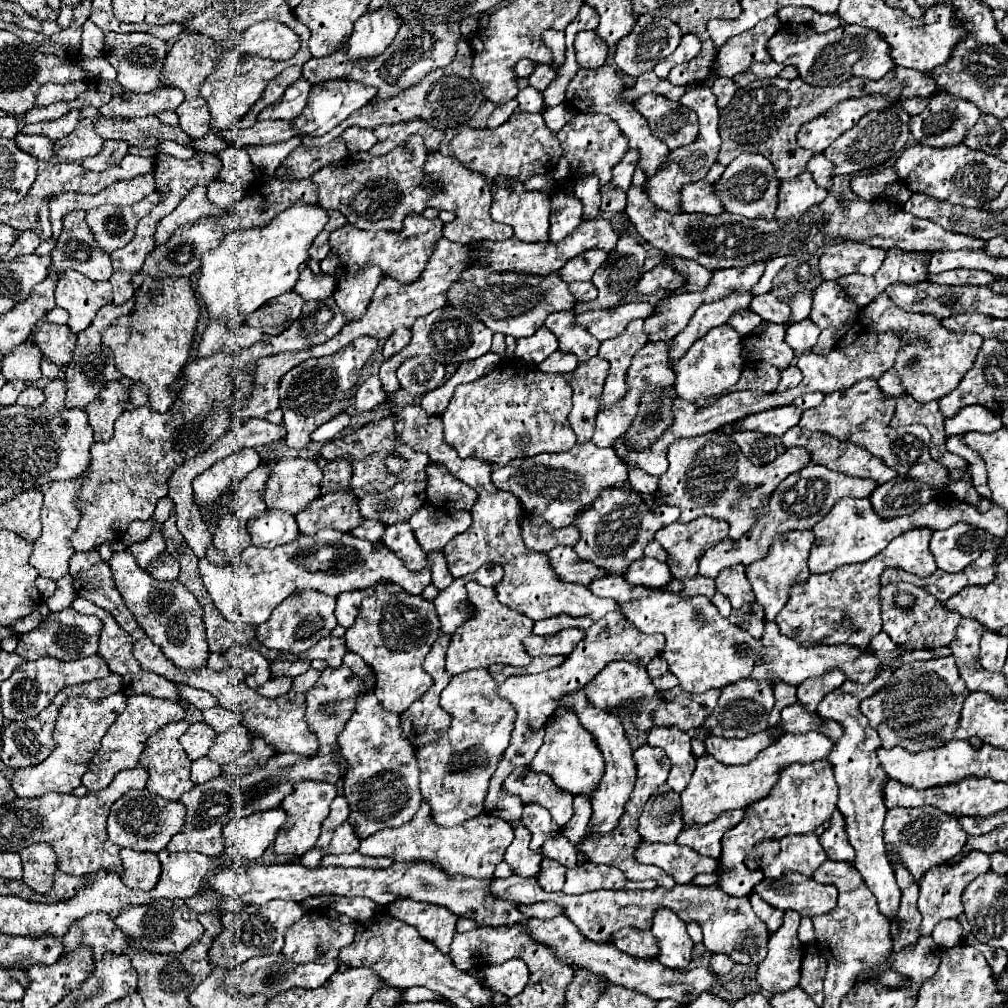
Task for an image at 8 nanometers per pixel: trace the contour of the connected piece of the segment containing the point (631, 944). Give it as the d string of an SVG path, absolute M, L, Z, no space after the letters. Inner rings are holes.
M622 928L620 932L614 934L614 942L620 952L626 952L636 958L658 956L656 938L650 932L644 932L638 928Z

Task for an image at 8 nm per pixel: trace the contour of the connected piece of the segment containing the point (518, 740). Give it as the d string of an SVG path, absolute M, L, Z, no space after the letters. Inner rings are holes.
M608 612L604 618L596 620L586 630L586 636L582 638L582 642L578 642L574 652L566 658L566 662L560 668L542 672L542 674L536 674L536 676L508 676L498 686L498 696L510 700L510 704L516 712L514 732L510 736L510 746L506 748L502 760L498 762L498 768L496 768L494 776L490 778L488 794L486 794L486 800L484 800L484 812L494 814L494 810L500 810L498 816L502 820L506 820L510 824L520 822L522 808L524 808L522 800L518 796L502 792L500 786L514 768L530 764L530 760L534 758L536 750L542 744L544 724L554 714L554 710L558 708L558 700L562 700L562 696L570 696L570 692L582 690L582 686L588 684L612 660L626 660L626 662L632 662L632 664L638 664L638 666L646 666L662 654L662 648L664 648L664 636L662 634L638 632L636 628L632 628L632 624L620 612Z

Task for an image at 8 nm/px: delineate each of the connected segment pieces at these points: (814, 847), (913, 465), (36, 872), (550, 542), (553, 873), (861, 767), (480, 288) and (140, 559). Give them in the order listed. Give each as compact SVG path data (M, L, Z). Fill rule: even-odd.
M812 834L786 836L784 840L760 842L748 856L746 866L758 866L764 878L778 880L786 872L812 876L814 870L826 860L820 838Z
M860 380L852 388L844 392L832 392L824 398L824 402L818 408L804 410L798 426L806 430L816 430L830 434L842 442L852 442L858 444L860 448L866 448L870 454L878 456L884 460L886 466L890 466L894 472L922 480L924 484L930 484L932 490L936 492L946 492L948 494L948 484L950 484L950 472L942 468L936 460L930 456L930 432L924 426L900 426L892 428L890 420L894 414L894 398L886 396L876 380Z
M46 842L32 844L20 852L22 864L24 864L24 882L40 894L46 894L54 884L54 872L56 872L56 854Z
M524 514L522 534L524 534L526 546L536 552L550 552L556 546L574 546L580 538L580 532L574 526L554 530L542 518L532 516L532 522L530 522L530 514Z
M544 858L540 866L538 882L546 892L560 892L564 886L564 874L566 874L566 868L562 864L558 864L556 860Z
M834 690L826 694L818 706L818 714L832 718L844 726L844 736L834 744L828 762L834 766L834 776L840 788L838 794L838 810L842 812L846 820L846 832L852 848L856 850L854 866L862 874L866 886L878 900L878 908L884 916L890 920L890 934L892 938L898 936L900 920L898 920L898 900L900 900L900 888L894 880L894 870L890 866L890 860L886 858L884 840L882 840L882 824L886 816L886 806L882 800L882 784L886 782L886 774L878 764L876 748L880 748L878 732L868 724L866 716L858 708L860 700L844 694L840 690Z
M466 268L462 280L446 292L448 306L464 308L476 316L492 332L510 334L514 338L532 336L546 320L550 312L574 308L576 300L568 290L568 282L560 278L560 272L538 280L538 276L514 276L512 272L486 272L486 268Z
M154 524L150 538L146 538L144 542L132 544L132 546L128 548L128 552L136 558L136 562L138 562L138 566L140 566L142 570L148 570L148 566L152 564L152 560L156 560L158 556L166 554L164 536L162 536L162 524Z

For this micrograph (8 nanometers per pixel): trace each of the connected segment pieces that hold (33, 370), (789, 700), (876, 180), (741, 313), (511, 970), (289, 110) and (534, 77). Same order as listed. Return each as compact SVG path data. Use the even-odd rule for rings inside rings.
M20 344L20 348L16 348L10 356L4 356L2 374L6 380L24 380L28 384L34 384L42 378L40 358L42 354L38 346Z
M774 682L774 698L776 698L776 704L770 712L770 718L768 718L768 726L776 726L780 722L780 712L790 706L790 704L796 704L798 698L796 698L796 688L790 686L790 684L784 684L784 682Z
M884 168L884 170L878 170L874 174L868 174L868 176L854 176L850 182L850 188L860 198L872 202L872 200L882 196L884 186L890 182L896 182L896 174L892 168Z
M738 310L730 316L728 324L740 334L740 336L746 336L750 334L758 324L762 324L762 318L756 314L756 312L750 312L750 310Z
M518 958L508 960L500 966L490 966L490 964L482 966L484 984L506 996L516 996L518 992L522 992L522 988L528 982L528 976L530 972L526 968L526 962Z
M306 80L294 82L284 92L284 96L278 102L270 104L268 108L264 108L258 118L280 118L280 120L288 120L288 122L294 120L306 106L308 90L310 90L310 84Z
M536 64L534 72L528 76L528 82L530 82L530 86L534 86L536 90L542 92L552 82L552 66Z

